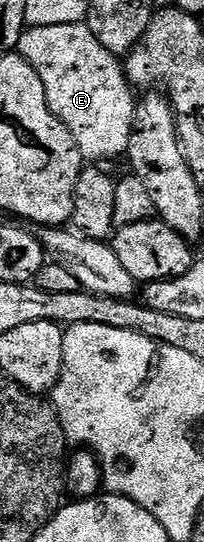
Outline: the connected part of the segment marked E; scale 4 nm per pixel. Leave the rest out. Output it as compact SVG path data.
M86 23L27 27L19 39L17 51L37 70L38 77L45 87L49 108L73 134L84 161L91 164L105 164L107 160L126 155L129 138L132 137L132 130L135 128L137 98L133 96L135 94L133 86L127 80L126 69L118 55L103 47Z

